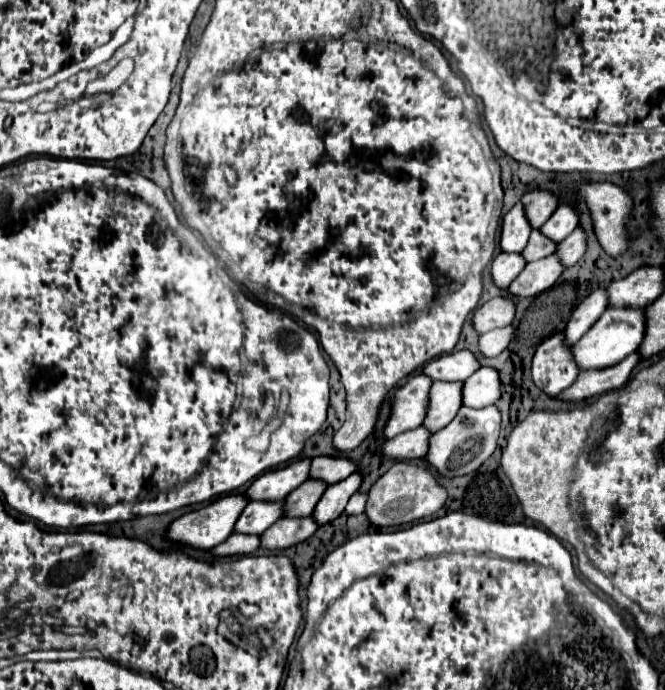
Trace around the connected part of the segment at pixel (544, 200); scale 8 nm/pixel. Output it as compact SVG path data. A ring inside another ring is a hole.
M530 191L522 197L522 205L524 205L524 213L532 229L540 229L548 221L548 217L554 213L554 209L558 207L558 201L552 193Z

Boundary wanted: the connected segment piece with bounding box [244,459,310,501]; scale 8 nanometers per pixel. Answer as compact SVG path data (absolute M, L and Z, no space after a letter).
M302 459L290 463L288 467L268 471L246 489L244 497L248 497L248 501L282 501L290 491L308 479L308 467L310 459Z

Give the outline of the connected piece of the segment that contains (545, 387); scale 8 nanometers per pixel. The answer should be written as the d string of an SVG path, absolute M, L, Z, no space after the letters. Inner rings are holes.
M562 333L552 335L538 345L532 359L532 381L540 391L556 397L576 381L578 373L570 355L570 345L566 345Z

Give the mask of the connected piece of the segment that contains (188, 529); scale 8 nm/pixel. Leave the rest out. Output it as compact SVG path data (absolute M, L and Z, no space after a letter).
M228 495L228 497L220 497L218 501L202 507L202 509L196 509L196 511L190 511L190 513L184 513L182 517L174 519L168 529L166 529L166 539L172 541L172 543L182 543L182 545L188 545L192 549L212 549L216 545L220 545L222 541L228 539L228 535L232 533L234 529L234 521L240 517L242 509L248 505L248 501L242 497L242 495Z

